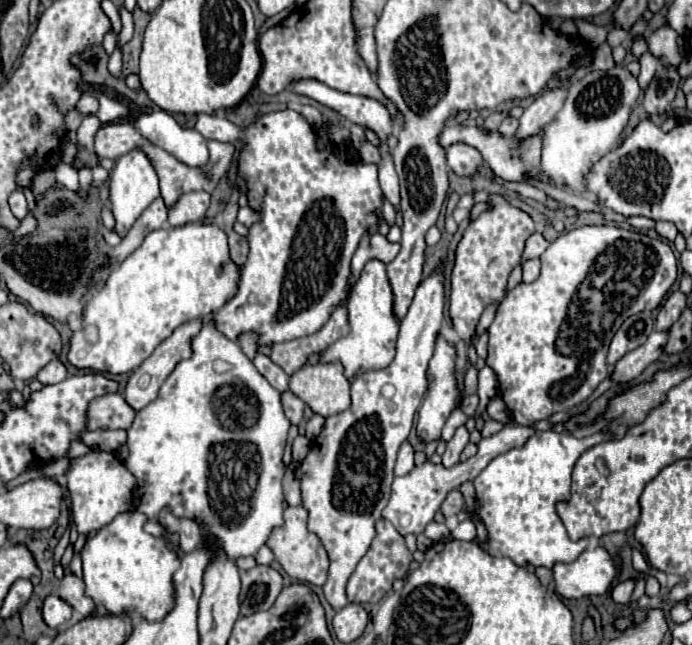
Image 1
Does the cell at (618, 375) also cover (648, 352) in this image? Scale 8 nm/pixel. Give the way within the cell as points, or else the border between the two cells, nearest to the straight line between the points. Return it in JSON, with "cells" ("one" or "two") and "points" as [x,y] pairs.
{"cells":"one","points":[[630,373]]}

